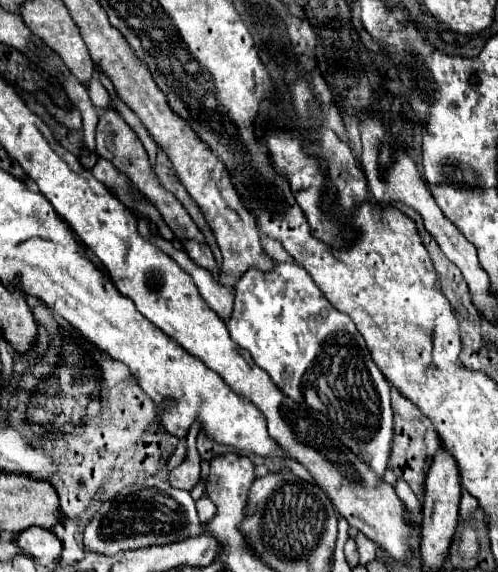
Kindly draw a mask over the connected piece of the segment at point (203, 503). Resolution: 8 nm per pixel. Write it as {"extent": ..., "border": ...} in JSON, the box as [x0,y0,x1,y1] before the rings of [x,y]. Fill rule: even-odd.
{"extent":[197,497,217,525],"border":[[[201,497],[197,501],[197,513],[199,513],[199,519],[203,525],[207,525],[211,521],[211,517],[215,517],[215,511],[217,511],[217,507],[211,503],[209,497]]]}

